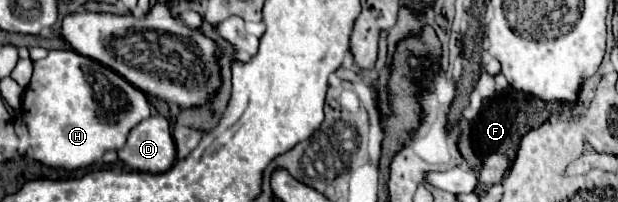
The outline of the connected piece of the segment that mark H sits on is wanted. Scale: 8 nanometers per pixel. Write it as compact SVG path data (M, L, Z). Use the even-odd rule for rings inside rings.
M71 49L49 51L45 59L35 61L31 83L25 89L23 121L31 135L31 155L49 167L93 165L103 153L119 151L127 133L149 115L151 105L143 91L109 67ZM105 105L113 105L113 113L105 111Z

